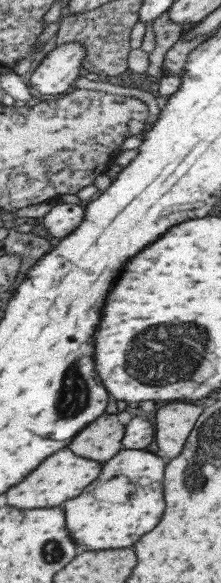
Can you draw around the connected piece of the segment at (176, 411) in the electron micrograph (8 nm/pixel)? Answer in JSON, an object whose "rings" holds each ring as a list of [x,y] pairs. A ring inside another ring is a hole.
{"rings":[[[170,402],[159,408],[155,413],[155,441],[159,450],[166,453],[165,459],[176,458],[183,453],[185,439],[189,437],[197,417],[201,415],[203,407],[195,407],[195,404]]]}

